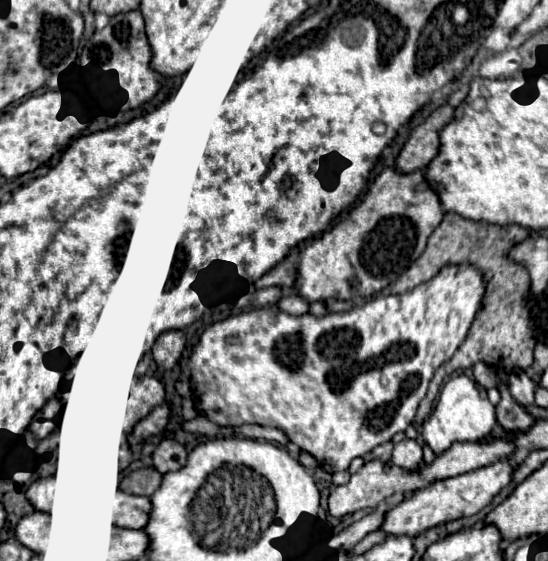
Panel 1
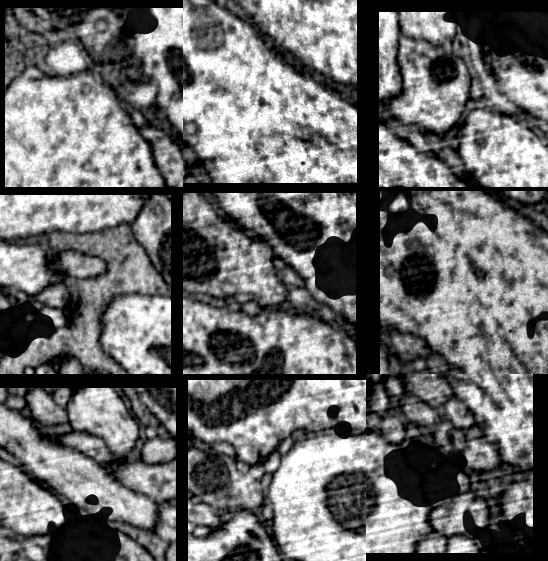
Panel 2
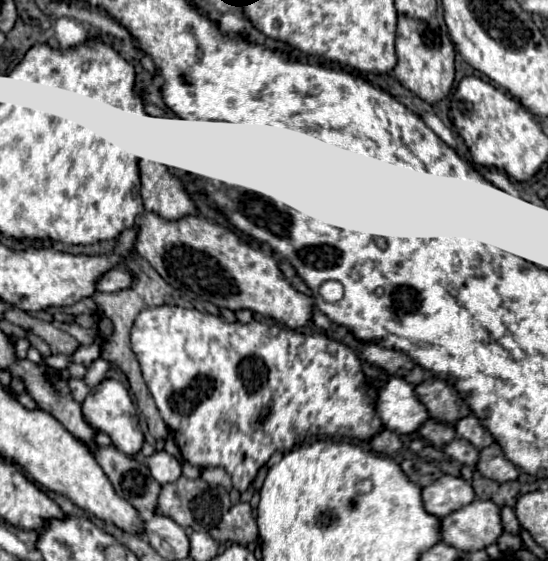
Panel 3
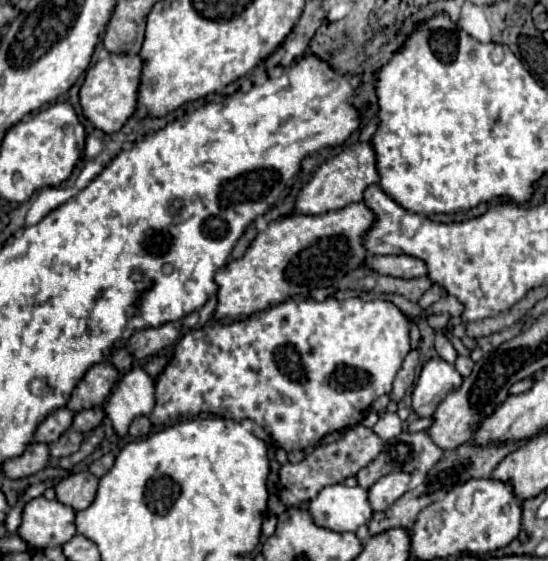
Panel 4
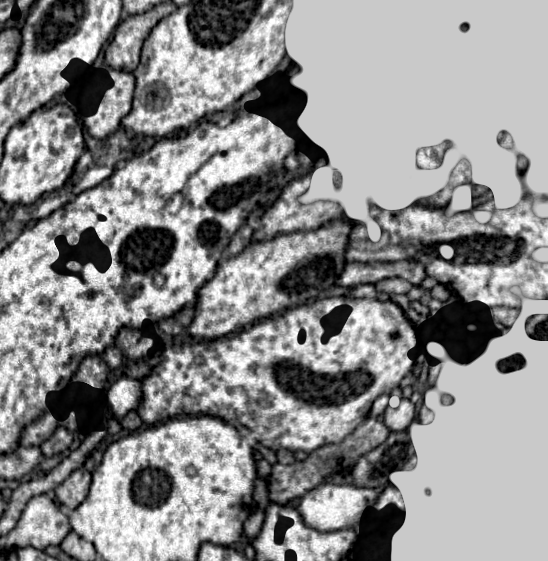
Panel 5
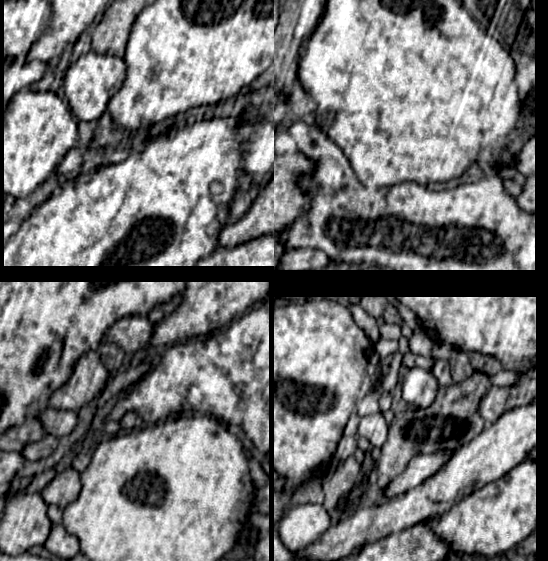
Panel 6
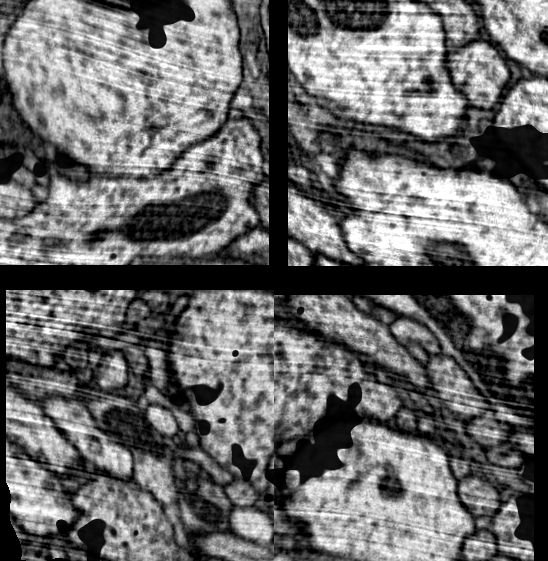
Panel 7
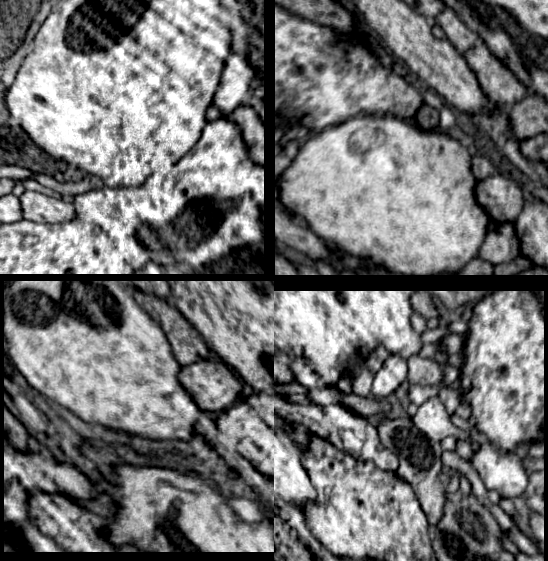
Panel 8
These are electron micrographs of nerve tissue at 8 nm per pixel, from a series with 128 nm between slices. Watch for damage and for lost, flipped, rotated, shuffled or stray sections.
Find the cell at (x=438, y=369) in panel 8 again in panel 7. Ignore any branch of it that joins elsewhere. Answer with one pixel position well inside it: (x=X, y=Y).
(x=136, y=360)

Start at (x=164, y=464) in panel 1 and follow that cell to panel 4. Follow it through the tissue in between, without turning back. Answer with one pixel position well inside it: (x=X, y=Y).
(x=141, y=427)

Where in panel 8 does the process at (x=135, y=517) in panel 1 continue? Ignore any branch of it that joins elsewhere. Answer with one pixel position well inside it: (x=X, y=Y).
(x=501, y=199)

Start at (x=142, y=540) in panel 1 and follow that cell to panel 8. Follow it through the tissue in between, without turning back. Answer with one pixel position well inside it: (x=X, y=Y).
(x=543, y=243)

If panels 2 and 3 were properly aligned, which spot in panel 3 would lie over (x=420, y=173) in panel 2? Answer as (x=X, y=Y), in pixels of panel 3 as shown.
(x=414, y=132)

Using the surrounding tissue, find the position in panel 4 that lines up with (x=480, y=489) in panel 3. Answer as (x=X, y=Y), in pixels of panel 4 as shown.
(x=54, y=486)

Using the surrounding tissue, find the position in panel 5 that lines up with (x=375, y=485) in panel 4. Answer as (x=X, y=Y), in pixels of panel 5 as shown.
(x=380, y=481)

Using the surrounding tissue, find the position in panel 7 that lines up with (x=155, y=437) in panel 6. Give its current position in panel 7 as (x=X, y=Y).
(x=379, y=440)

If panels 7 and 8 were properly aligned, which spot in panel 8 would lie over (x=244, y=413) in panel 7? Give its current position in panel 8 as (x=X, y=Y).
(x=502, y=419)

